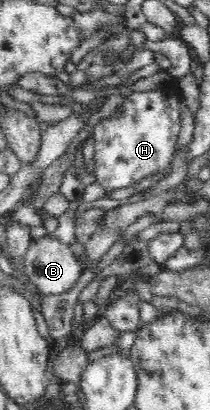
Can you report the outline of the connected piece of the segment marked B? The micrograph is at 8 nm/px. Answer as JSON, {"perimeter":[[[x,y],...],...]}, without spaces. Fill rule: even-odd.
{"perimeter":[[[50,235],[32,238],[24,254],[24,273],[46,297],[69,291],[82,271],[70,245]]]}

